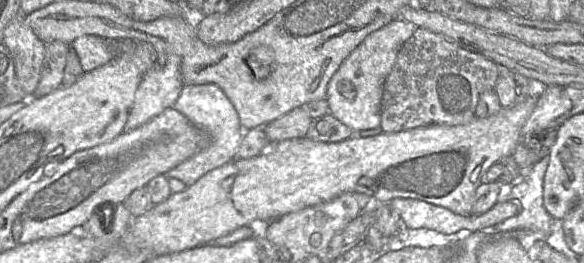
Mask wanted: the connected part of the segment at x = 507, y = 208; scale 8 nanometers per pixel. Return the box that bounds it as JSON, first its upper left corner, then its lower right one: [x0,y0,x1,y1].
[390,198,520,236]

